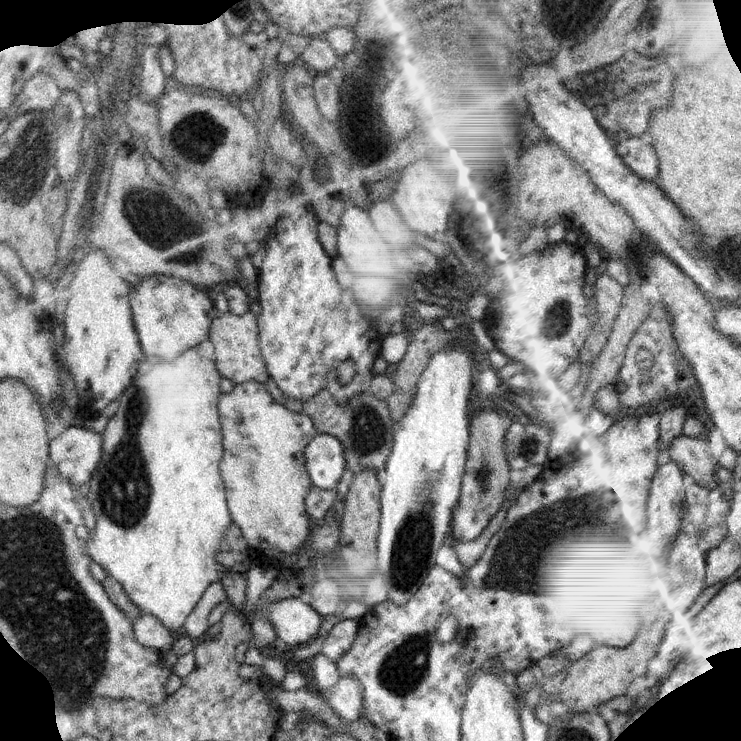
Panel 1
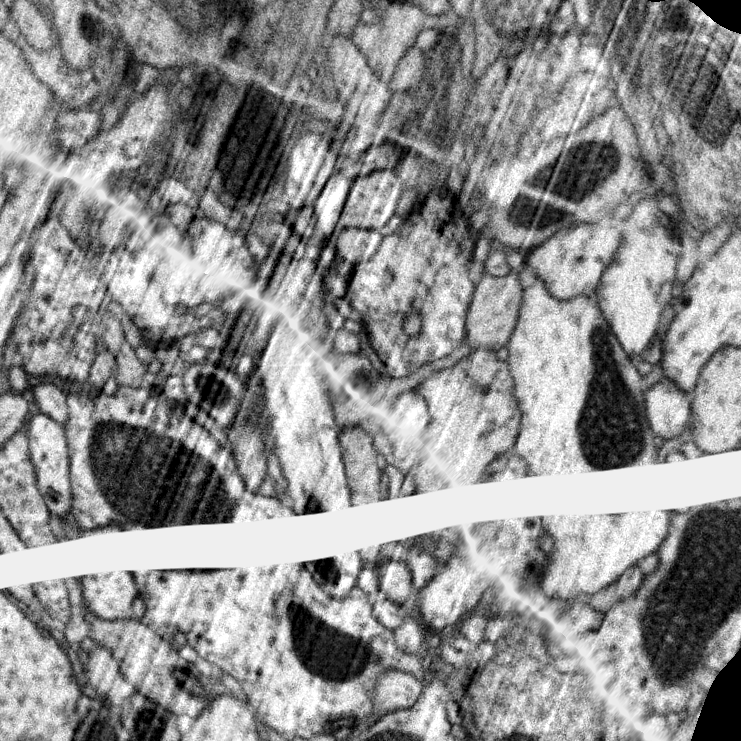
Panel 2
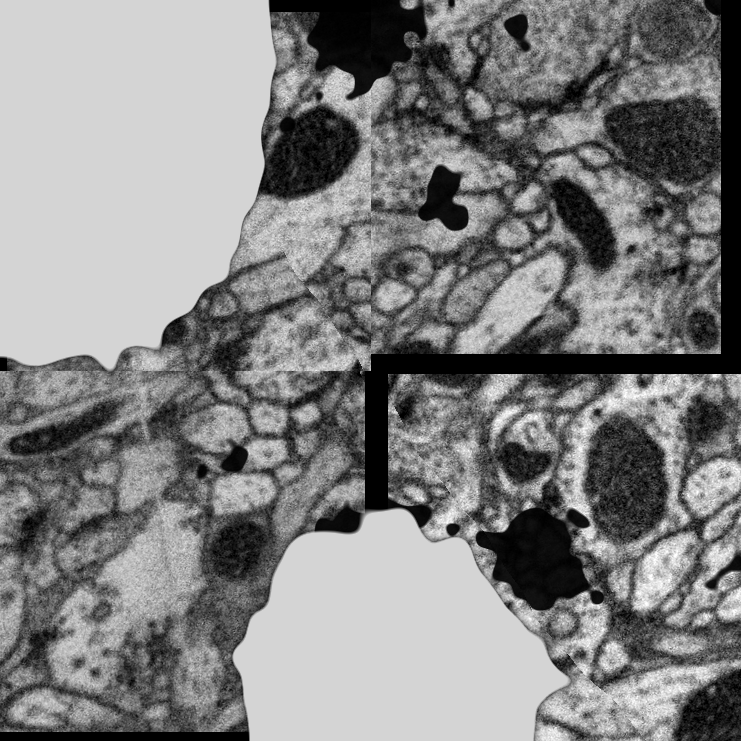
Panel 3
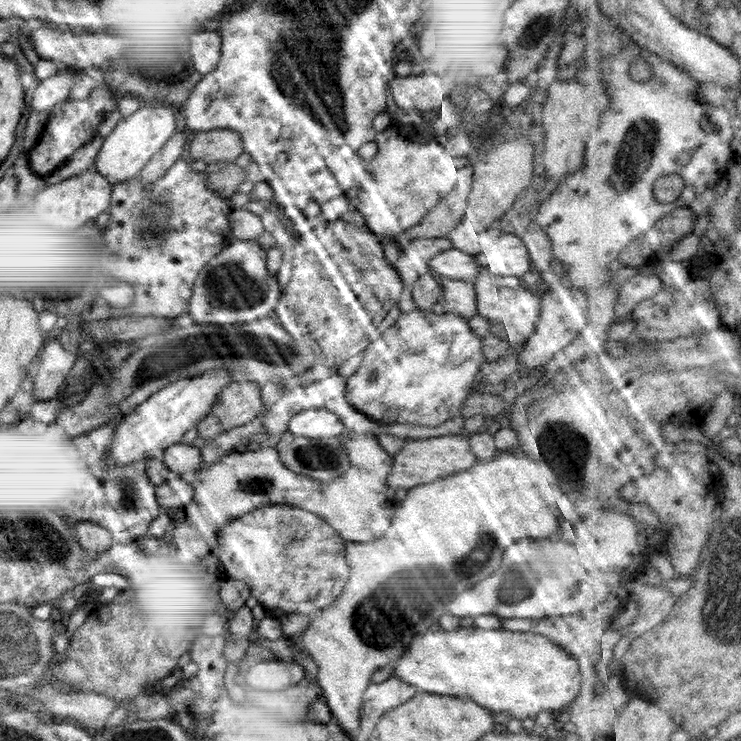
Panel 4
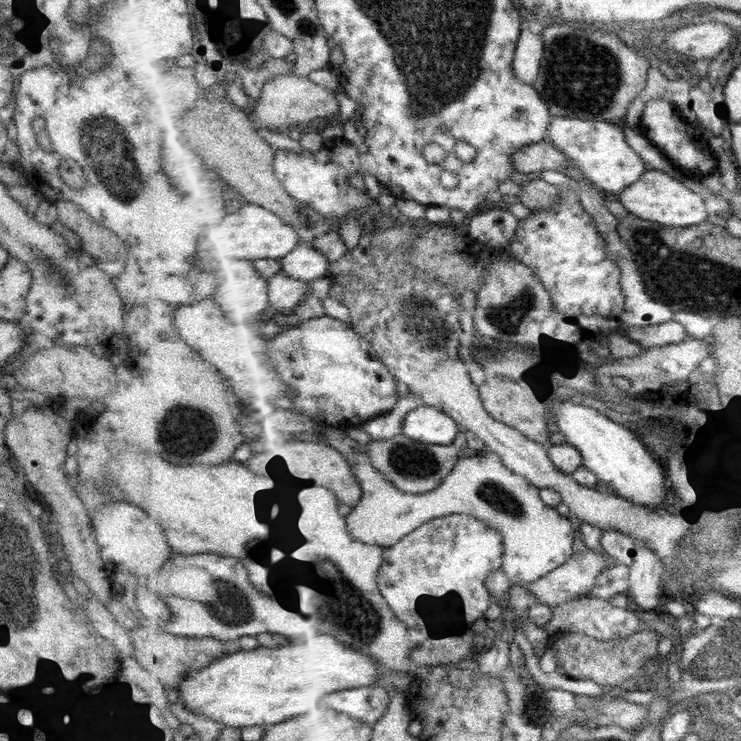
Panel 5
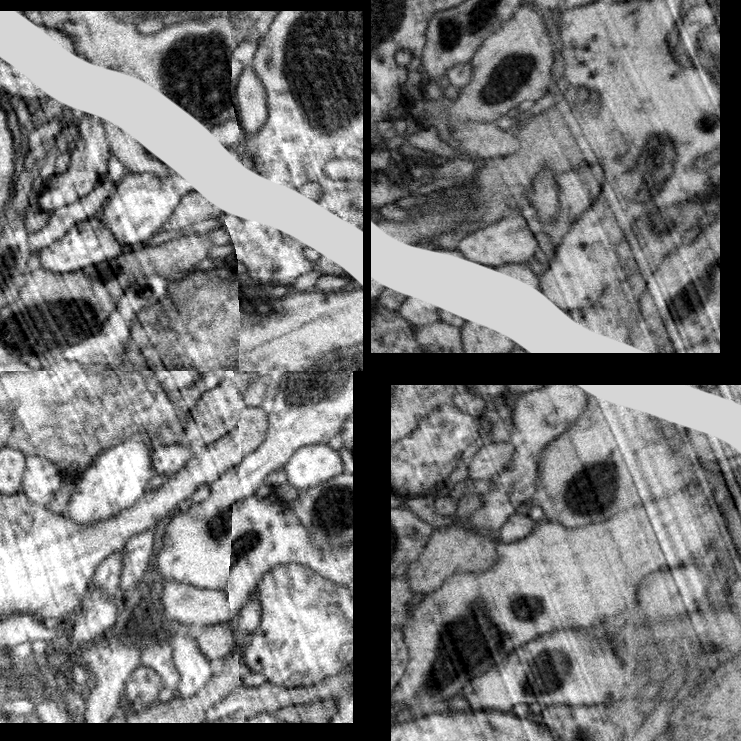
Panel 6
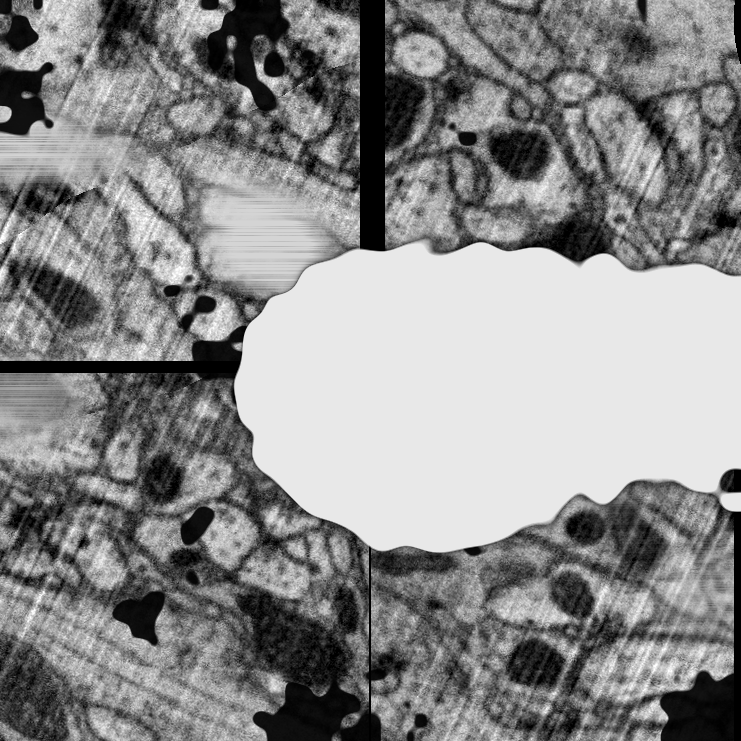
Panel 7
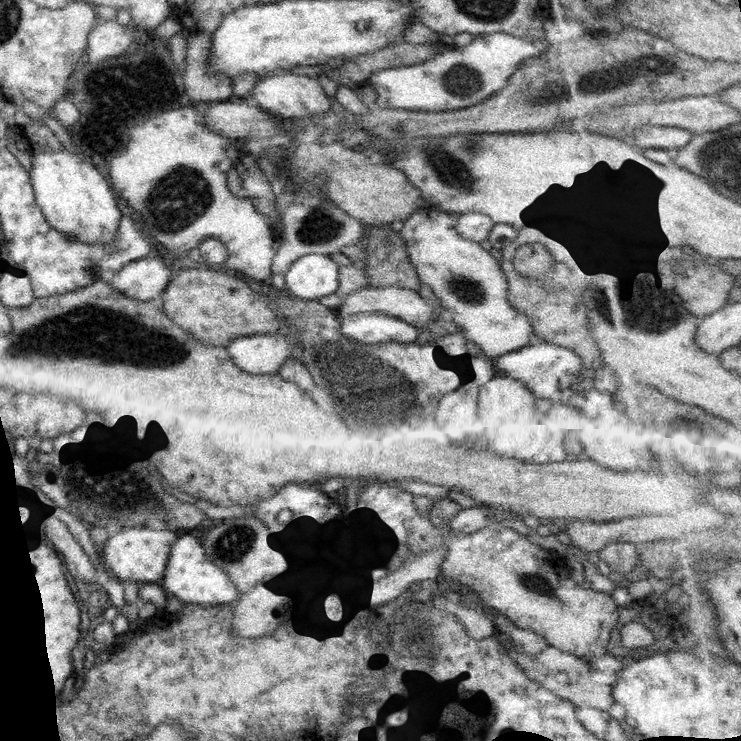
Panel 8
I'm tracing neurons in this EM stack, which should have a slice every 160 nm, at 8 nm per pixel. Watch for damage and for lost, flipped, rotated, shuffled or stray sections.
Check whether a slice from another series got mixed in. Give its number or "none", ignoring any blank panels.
none

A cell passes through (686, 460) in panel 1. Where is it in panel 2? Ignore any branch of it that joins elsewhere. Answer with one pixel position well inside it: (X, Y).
(8, 412)

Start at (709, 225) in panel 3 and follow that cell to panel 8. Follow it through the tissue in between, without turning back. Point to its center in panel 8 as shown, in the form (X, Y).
(12, 288)

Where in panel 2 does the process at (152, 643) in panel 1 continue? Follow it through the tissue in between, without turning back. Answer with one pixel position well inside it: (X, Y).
(575, 621)

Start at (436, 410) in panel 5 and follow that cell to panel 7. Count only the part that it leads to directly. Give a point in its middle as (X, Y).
(424, 55)

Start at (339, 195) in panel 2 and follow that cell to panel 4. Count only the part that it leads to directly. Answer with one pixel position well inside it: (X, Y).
(452, 265)

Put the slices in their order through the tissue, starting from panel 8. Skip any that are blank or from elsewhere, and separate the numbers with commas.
8, 7, 6, 5, 4, 3, 2, 1

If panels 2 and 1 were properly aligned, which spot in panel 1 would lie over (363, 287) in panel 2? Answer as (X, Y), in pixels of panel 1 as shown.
(375, 338)

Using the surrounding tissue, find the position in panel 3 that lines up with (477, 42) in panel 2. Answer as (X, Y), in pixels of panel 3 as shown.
(23, 424)

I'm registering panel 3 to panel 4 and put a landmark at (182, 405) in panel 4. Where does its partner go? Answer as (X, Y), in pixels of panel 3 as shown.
(533, 289)

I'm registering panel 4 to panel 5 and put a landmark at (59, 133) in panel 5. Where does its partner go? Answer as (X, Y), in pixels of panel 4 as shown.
(686, 137)

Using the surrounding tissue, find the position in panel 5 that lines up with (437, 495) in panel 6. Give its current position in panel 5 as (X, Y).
(346, 417)

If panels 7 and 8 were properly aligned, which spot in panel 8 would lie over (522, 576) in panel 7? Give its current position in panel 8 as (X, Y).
(525, 84)

